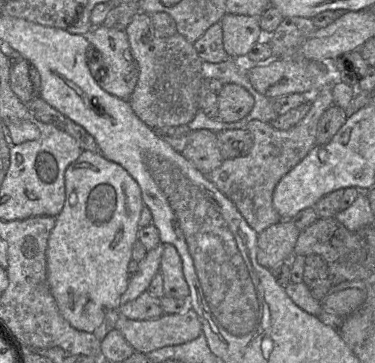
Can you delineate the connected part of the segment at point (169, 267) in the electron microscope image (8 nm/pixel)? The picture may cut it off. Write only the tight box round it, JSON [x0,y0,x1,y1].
[159,244,190,299]

